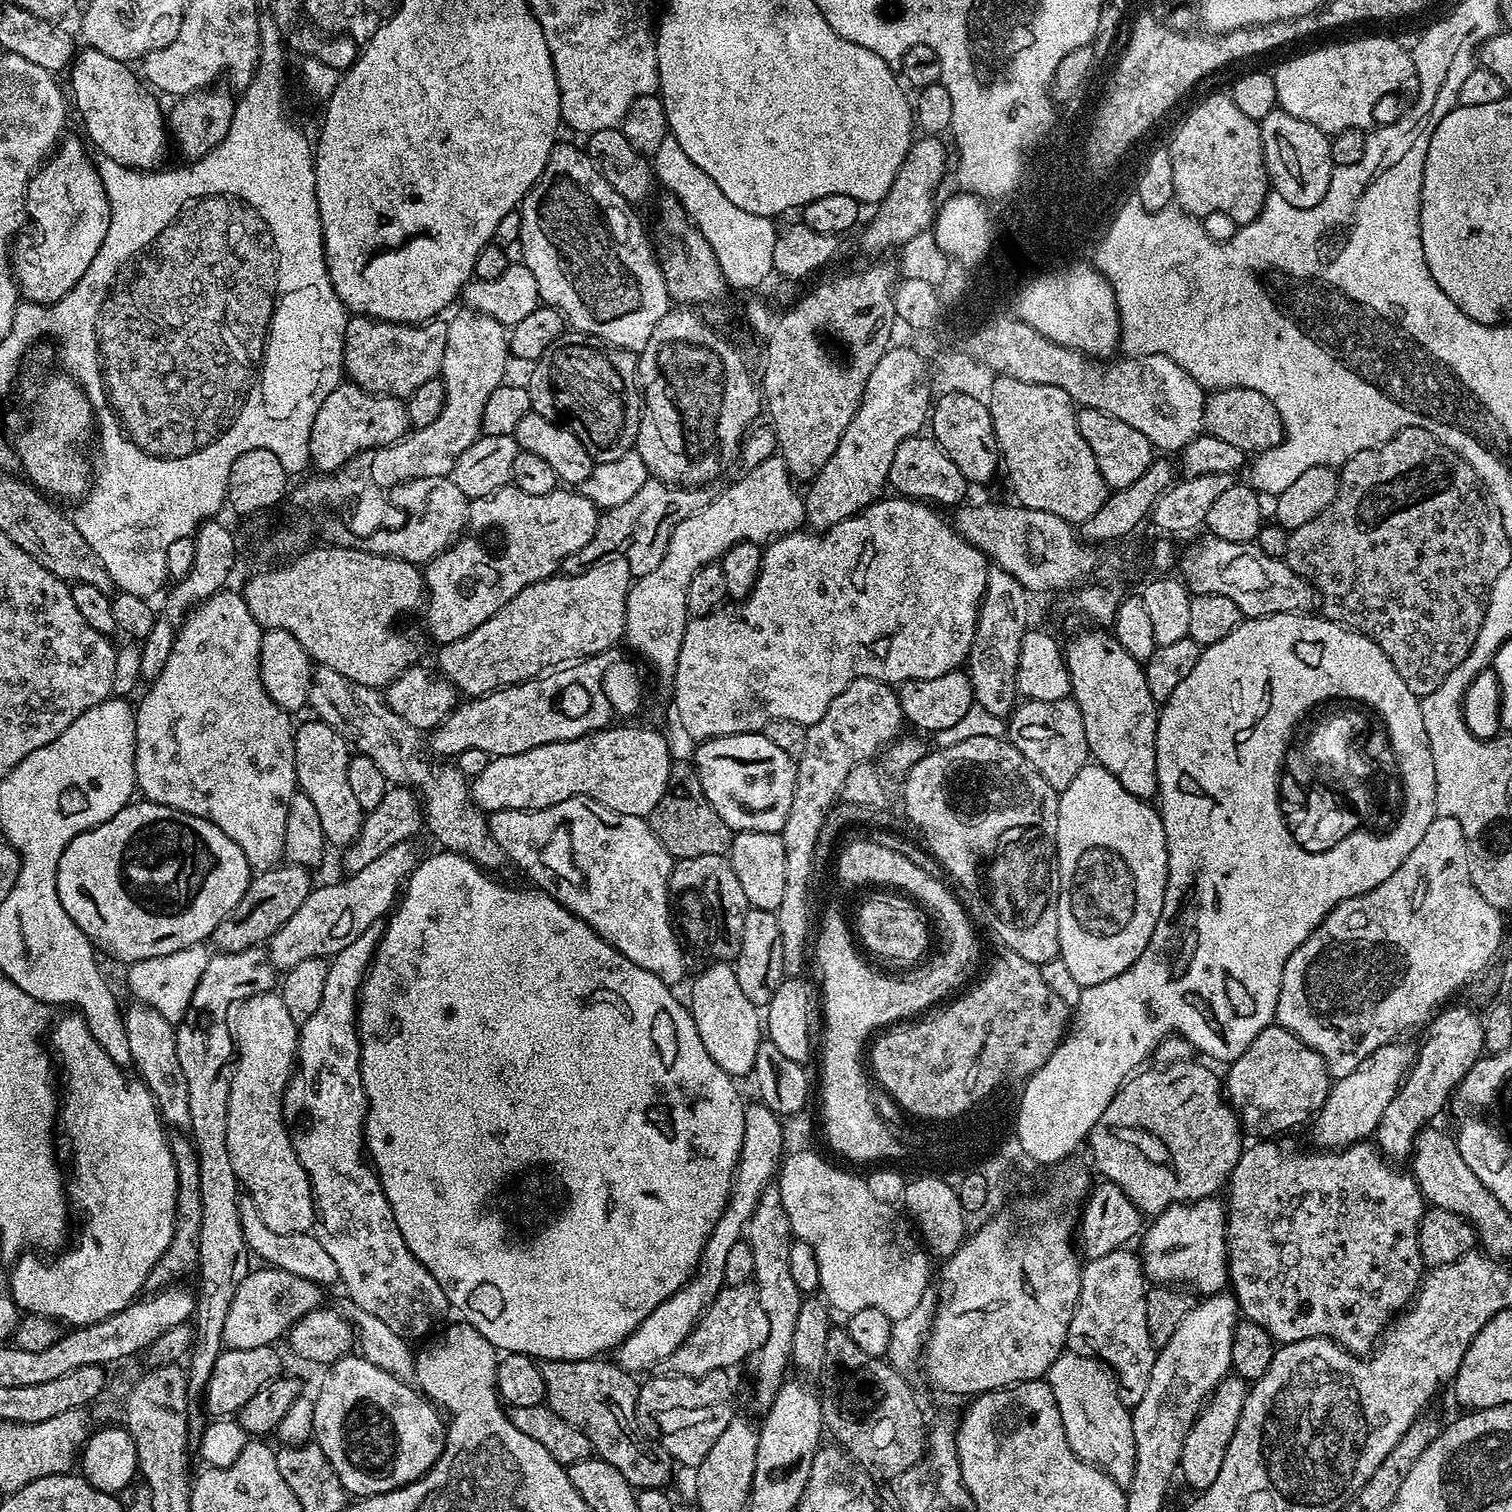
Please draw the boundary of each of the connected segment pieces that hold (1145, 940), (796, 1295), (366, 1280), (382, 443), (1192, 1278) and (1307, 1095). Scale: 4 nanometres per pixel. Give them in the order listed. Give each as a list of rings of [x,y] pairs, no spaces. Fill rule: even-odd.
[[[1095,762],[1085,764],[1082,770],[1066,786],[1066,790],[1059,793],[1060,805],[1058,806],[1058,834],[1056,835],[1056,874],[1058,877],[1058,891],[1054,903],[1058,910],[1058,942],[1060,943],[1059,959],[1066,962],[1074,982],[1082,986],[1094,986],[1098,982],[1106,982],[1118,974],[1122,974],[1146,950],[1150,942],[1150,934],[1154,934],[1154,926],[1158,926],[1158,918],[1162,914],[1162,902],[1166,894],[1166,878],[1168,877],[1168,851],[1166,850],[1166,830],[1162,826],[1159,811],[1149,801],[1140,800],[1130,794],[1110,770]]]
[[[769,1188],[755,1207],[746,1229],[746,1241],[754,1254],[752,1282],[756,1286],[758,1302],[762,1302],[762,1310],[766,1310],[766,1322],[770,1322],[770,1334],[766,1334],[766,1342],[762,1342],[760,1349],[753,1352],[746,1361],[746,1369],[752,1375],[752,1396],[760,1410],[767,1410],[774,1402],[786,1379],[784,1371],[789,1371],[792,1359],[794,1321],[798,1318],[798,1306],[802,1299],[802,1293],[795,1285],[790,1271],[790,1246],[793,1239],[779,1191]]]
[[[380,924],[370,926],[370,930],[366,930],[366,934],[362,934],[359,938],[350,942],[350,946],[346,946],[346,950],[342,950],[337,956],[328,960],[328,973],[326,974],[326,984],[323,987],[322,1002],[318,1005],[318,1010],[310,1015],[303,1024],[298,1028],[298,1068],[304,1072],[312,1072],[312,1093],[308,1096],[308,1112],[312,1115],[312,1129],[308,1132],[308,1137],[304,1141],[299,1141],[298,1151],[300,1161],[308,1175],[308,1181],[312,1184],[312,1198],[316,1202],[316,1219],[314,1221],[314,1235],[318,1242],[322,1244],[323,1249],[330,1254],[332,1261],[337,1267],[339,1283],[344,1284],[344,1288],[348,1291],[348,1300],[364,1310],[368,1314],[372,1314],[374,1318],[379,1318],[386,1326],[390,1326],[390,1330],[394,1334],[407,1340],[421,1339],[429,1335],[436,1327],[436,1322],[449,1311],[450,1305],[446,1298],[445,1291],[442,1286],[438,1286],[438,1282],[434,1278],[434,1274],[430,1274],[430,1270],[426,1270],[426,1266],[422,1266],[422,1262],[418,1262],[418,1258],[414,1258],[414,1254],[406,1246],[406,1242],[402,1238],[402,1230],[398,1230],[398,1222],[394,1222],[394,1210],[390,1210],[390,1202],[386,1198],[386,1194],[380,1185],[380,1177],[377,1176],[375,1168],[366,1159],[366,1145],[364,1143],[364,1123],[368,1117],[368,1099],[366,1098],[366,1090],[362,1084],[362,1074],[360,1073],[360,1034],[358,1031],[358,997],[360,988],[364,984],[364,978],[368,975],[368,966],[372,962],[372,957],[376,955],[376,948],[380,945],[380,937],[382,928]]]
[[[341,382],[322,402],[310,430],[309,454],[311,467],[317,473],[336,472],[344,463],[353,460],[360,452],[370,452],[374,448],[387,448],[388,445],[404,439],[410,431],[408,405],[395,396],[377,396],[351,382]]]
[[[1209,1198],[1187,1204],[1171,1204],[1165,1212],[1155,1213],[1153,1220],[1156,1221],[1143,1229],[1138,1247],[1144,1275],[1153,1285],[1183,1286],[1193,1293],[1200,1292],[1201,1297],[1225,1291],[1229,1283],[1228,1241],[1224,1238],[1226,1208],[1218,1201]]]
[[[1273,1022],[1250,1042],[1250,1046],[1227,1065],[1226,1099],[1233,1108],[1239,1110],[1238,1115],[1245,1133],[1253,1132],[1256,1138],[1276,1138],[1288,1134],[1291,1128],[1299,1124],[1307,1125],[1319,1113],[1326,1102],[1330,1087],[1330,1077],[1326,1062],[1310,1046],[1306,1046],[1290,1030],[1280,1027]]]

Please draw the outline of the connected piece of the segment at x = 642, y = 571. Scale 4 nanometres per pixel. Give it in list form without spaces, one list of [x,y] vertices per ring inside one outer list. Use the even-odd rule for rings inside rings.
[[[649,478],[642,490],[638,490],[638,494],[630,498],[630,502],[622,502],[622,506],[609,508],[601,515],[594,530],[594,538],[590,538],[590,542],[586,542],[582,550],[570,554],[570,558],[564,560],[563,571],[567,575],[576,576],[605,556],[623,554],[628,557],[633,577],[650,574],[650,570],[655,570],[658,562],[662,562],[668,539],[670,534],[674,534],[678,522],[682,522],[682,518],[690,518],[690,514],[708,503],[709,493],[704,492],[707,491],[693,490],[688,486],[669,486],[662,480]]]

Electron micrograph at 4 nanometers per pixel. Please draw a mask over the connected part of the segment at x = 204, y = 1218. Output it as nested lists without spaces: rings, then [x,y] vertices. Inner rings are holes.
[[[263,947],[213,955],[202,978],[198,978],[188,1013],[175,1029],[178,1061],[189,1086],[190,1138],[195,1145],[201,1176],[201,1230],[197,1244],[200,1292],[198,1288],[195,1341],[186,1360],[188,1394],[192,1398],[203,1397],[210,1374],[214,1374],[214,1362],[218,1362],[225,1347],[223,1327],[227,1310],[238,1290],[238,1282],[242,1282],[250,1270],[250,1251],[239,1221],[238,1181],[234,1166],[230,1166],[230,1150],[226,1146],[226,1118],[232,1085],[232,1077],[226,1073],[234,1060],[230,1010],[241,1000],[273,991],[277,980],[277,969],[272,967]]]

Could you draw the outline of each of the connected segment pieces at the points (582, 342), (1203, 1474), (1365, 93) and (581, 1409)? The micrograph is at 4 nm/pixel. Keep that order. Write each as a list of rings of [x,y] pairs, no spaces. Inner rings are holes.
[[[565,334],[531,365],[532,377],[526,380],[526,387],[532,411],[572,431],[596,464],[614,462],[635,449],[640,429],[642,389],[636,378],[636,361],[637,357],[625,348],[615,348],[587,334]]]
[[[1229,1375],[1208,1397],[1204,1407],[1200,1409],[1200,1415],[1197,1416],[1190,1434],[1186,1434],[1186,1442],[1182,1446],[1180,1455],[1179,1471],[1182,1476],[1184,1472],[1185,1482],[1193,1484],[1196,1490],[1208,1488],[1214,1482],[1214,1478],[1218,1478],[1218,1470],[1222,1470],[1222,1458],[1236,1429],[1248,1389],[1249,1385],[1239,1376]]]
[[[1364,36],[1361,40],[1348,40],[1345,44],[1328,44],[1301,56],[1292,56],[1272,72],[1277,105],[1294,114],[1294,118],[1302,118],[1302,122],[1310,122],[1310,126],[1318,126],[1318,130],[1329,134],[1351,128],[1371,129],[1376,103],[1383,96],[1398,91],[1407,80],[1409,83],[1413,76],[1411,51],[1388,36]]]
[[[608,1358],[591,1360],[541,1360],[540,1373],[548,1407],[566,1418],[570,1426],[586,1434],[589,1449],[599,1459],[610,1462],[633,1488],[664,1488],[672,1476],[674,1461],[668,1451],[638,1430],[636,1394],[638,1380]]]

